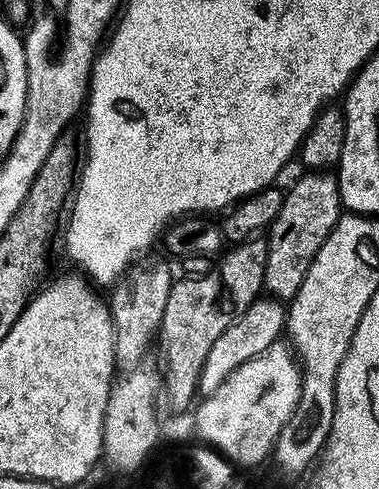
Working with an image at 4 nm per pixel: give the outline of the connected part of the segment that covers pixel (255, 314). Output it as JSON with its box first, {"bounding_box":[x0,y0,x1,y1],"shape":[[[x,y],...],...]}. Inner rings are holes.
{"bounding_box":[199,295,287,395],"shape":[[[267,295],[260,296],[258,301],[248,307],[245,315],[238,317],[218,337],[217,343],[213,343],[213,347],[205,359],[205,367],[201,371],[199,393],[206,395],[217,391],[217,387],[221,387],[221,383],[225,383],[225,379],[229,379],[229,375],[233,375],[233,371],[237,371],[237,367],[241,367],[241,363],[261,355],[261,351],[268,349],[274,341],[280,340],[284,336],[286,324],[287,310],[284,302],[276,301]]]}

